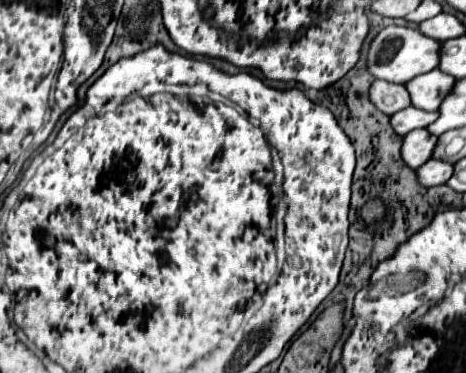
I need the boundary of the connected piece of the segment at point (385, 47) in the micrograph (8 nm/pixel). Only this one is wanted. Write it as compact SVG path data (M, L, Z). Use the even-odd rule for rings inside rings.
M385 27L381 29L369 45L367 51L367 71L375 79L385 79L391 83L405 83L421 73L435 69L439 63L439 41L423 35L413 27Z

